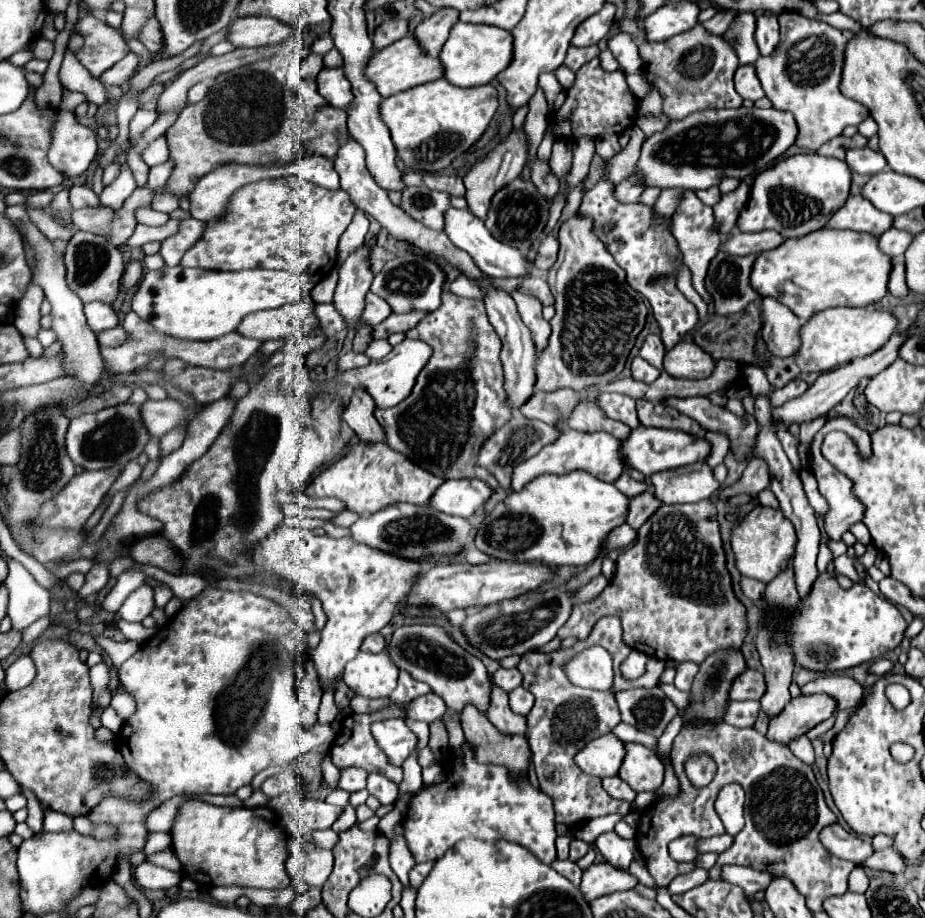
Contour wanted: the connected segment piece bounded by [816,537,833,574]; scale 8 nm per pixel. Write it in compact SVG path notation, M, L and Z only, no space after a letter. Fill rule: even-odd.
M824 537L821 539L821 542L820 542L819 554L818 554L817 563L816 563L818 572L820 574L827 570L827 566L829 562L833 560L831 551L827 546L827 540L829 540L829 538Z

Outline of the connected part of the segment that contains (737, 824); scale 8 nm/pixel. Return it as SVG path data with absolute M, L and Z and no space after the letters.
M727 784L721 788L717 802L715 802L715 810L725 826L725 832L735 836L743 824L743 800L745 800L745 792L739 784Z

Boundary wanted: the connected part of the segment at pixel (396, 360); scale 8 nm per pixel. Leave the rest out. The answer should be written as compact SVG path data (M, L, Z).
M403 340L385 358L373 360L371 364L367 364L363 368L341 372L335 378L335 382L337 384L349 384L353 388L361 386L361 388L365 388L365 392L369 392L369 396L373 396L373 400L375 400L375 404L379 408L393 408L393 406L397 406L399 402L403 402L409 396L417 374L427 364L431 354L433 354L433 350L427 344L423 344L421 340Z

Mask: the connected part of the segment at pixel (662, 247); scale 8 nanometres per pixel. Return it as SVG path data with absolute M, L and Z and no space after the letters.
M597 182L597 186L583 196L579 216L589 216L593 220L593 232L597 232L607 252L613 254L615 262L625 270L627 284L651 302L653 314L661 326L661 340L669 350L681 342L699 320L697 308L677 288L677 268L683 260L673 236L671 218L657 220L657 216L653 216L653 206L645 206L643 202L621 204L613 196L613 188L613 182Z

